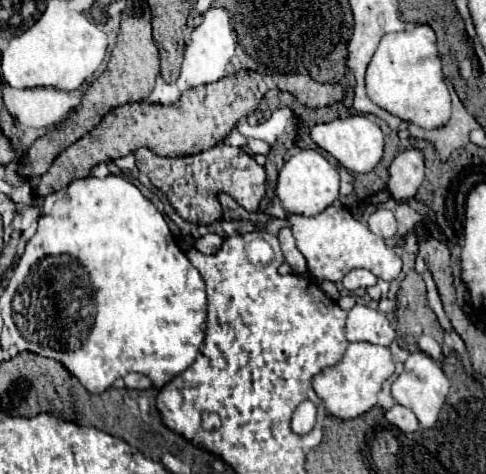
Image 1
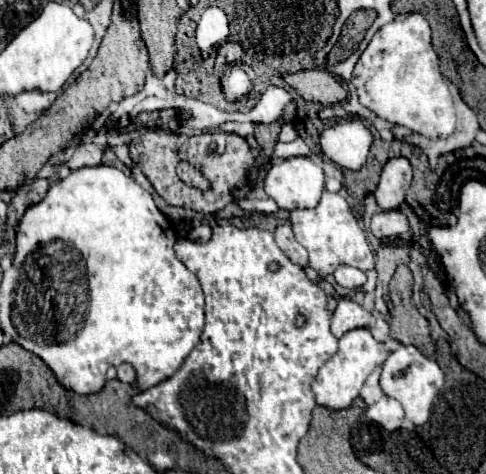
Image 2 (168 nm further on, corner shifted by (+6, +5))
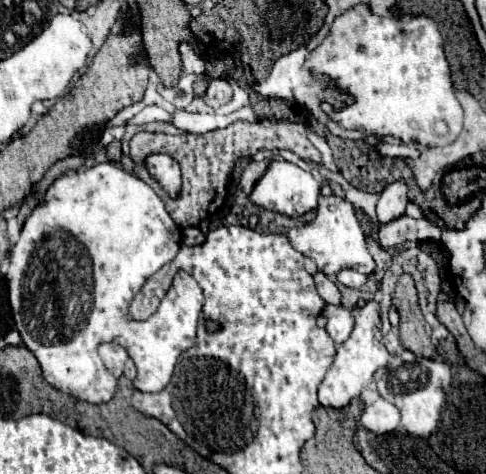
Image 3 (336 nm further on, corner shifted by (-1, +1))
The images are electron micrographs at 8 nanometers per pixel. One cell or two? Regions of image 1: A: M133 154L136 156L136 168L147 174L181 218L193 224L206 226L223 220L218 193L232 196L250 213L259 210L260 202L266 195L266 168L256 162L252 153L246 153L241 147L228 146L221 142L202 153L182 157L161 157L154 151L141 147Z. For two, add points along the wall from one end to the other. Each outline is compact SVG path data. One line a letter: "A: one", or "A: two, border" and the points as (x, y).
A: one

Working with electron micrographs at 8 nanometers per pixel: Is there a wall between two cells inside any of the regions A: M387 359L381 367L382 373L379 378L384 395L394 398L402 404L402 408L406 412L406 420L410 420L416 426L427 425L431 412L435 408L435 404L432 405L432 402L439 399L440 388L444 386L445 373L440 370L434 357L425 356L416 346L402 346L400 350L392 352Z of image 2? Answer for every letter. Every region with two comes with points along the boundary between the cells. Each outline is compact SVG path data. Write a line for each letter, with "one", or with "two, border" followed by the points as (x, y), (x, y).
A: one

